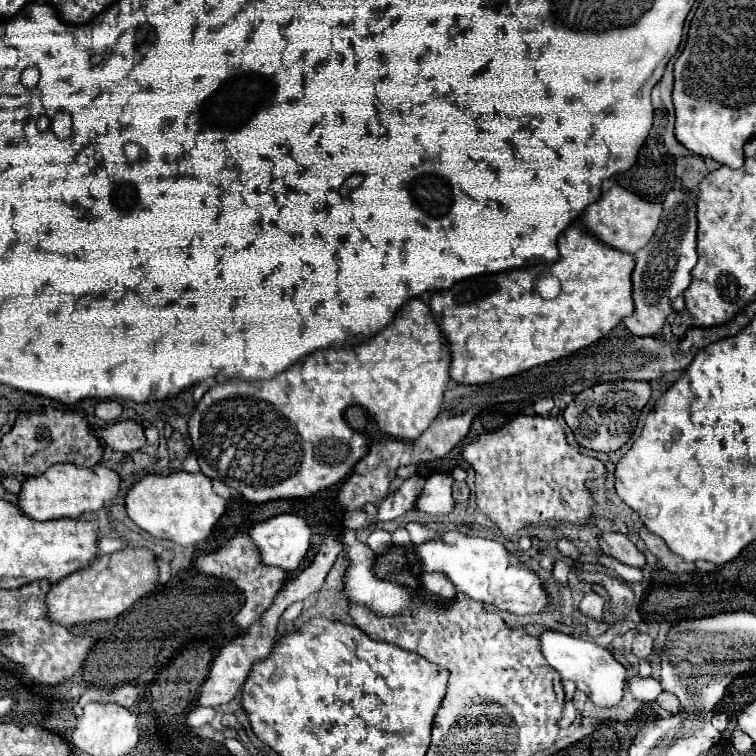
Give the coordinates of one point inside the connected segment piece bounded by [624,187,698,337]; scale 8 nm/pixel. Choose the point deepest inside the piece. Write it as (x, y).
(662, 272)

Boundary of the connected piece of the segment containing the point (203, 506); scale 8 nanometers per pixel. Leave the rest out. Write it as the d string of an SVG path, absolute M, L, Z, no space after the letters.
M176 471L170 475L146 475L126 495L128 517L158 539L178 545L204 543L226 511L226 499L220 497L206 475Z

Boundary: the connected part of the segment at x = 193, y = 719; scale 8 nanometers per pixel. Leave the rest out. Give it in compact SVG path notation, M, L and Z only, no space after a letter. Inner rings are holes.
M196 707L196 709L192 709L192 711L188 713L186 725L188 725L190 729L200 727L200 725L206 725L206 723L210 723L210 721L214 719L214 715L216 715L216 709L214 709L214 707Z

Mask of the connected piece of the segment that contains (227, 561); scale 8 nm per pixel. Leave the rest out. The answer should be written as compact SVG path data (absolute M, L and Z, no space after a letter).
M240 533L236 537L232 537L230 541L226 541L218 551L208 553L208 555L200 555L192 567L208 577L216 577L222 581L230 581L234 583L244 595L246 595L246 603L244 607L238 611L238 617L234 617L234 623L238 625L240 631L248 631L248 627L252 623L258 623L262 619L262 615L268 611L268 607L272 605L274 597L280 593L288 573L282 567L270 567L262 563L260 557L260 549L252 543L248 533Z

